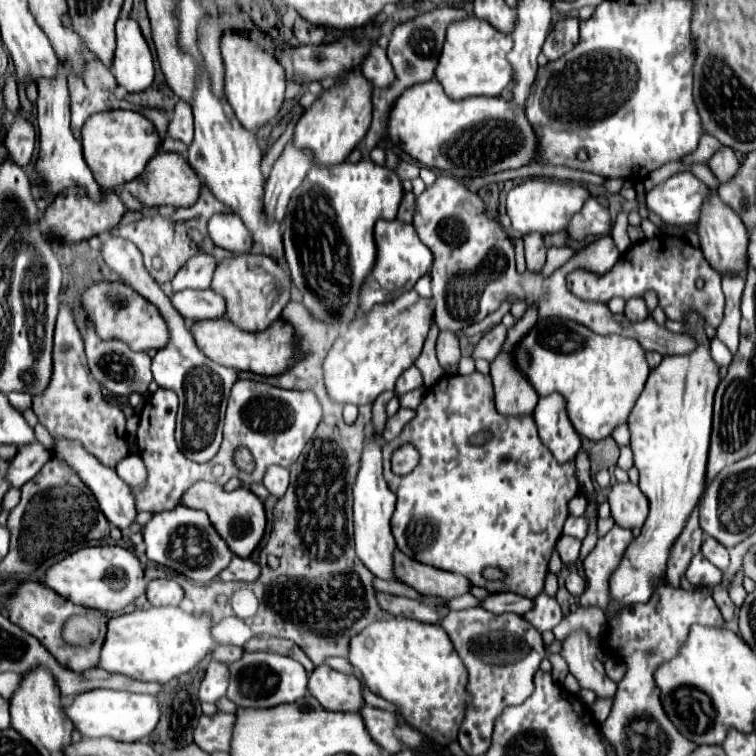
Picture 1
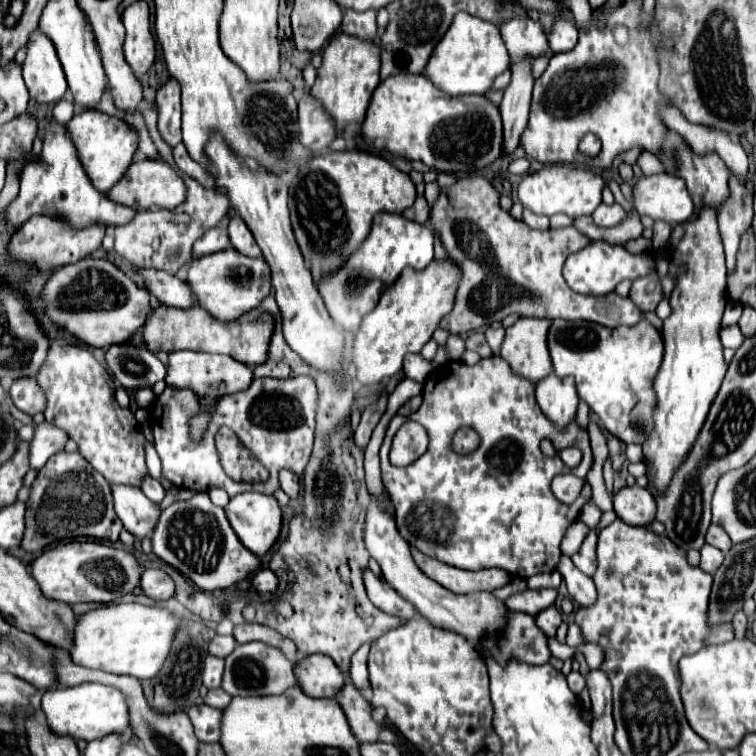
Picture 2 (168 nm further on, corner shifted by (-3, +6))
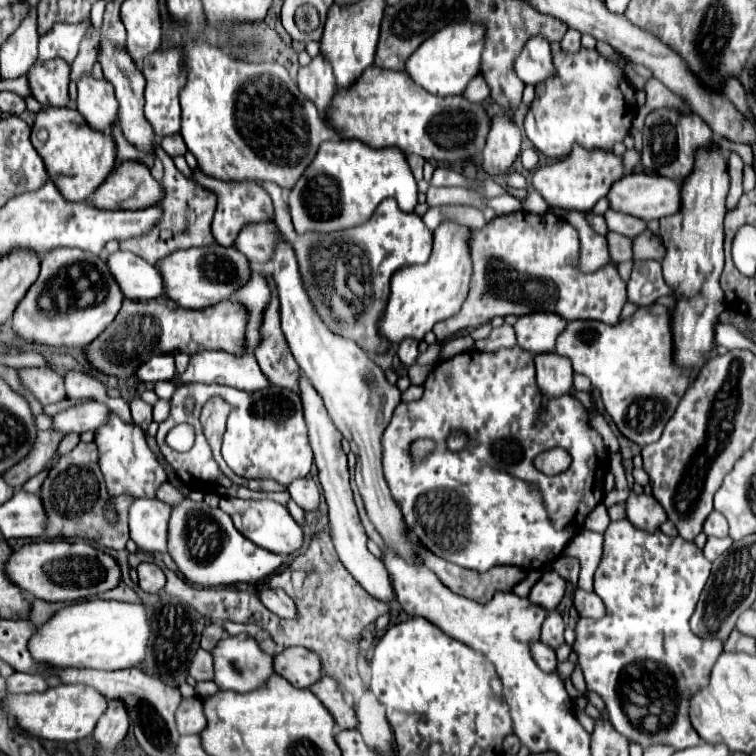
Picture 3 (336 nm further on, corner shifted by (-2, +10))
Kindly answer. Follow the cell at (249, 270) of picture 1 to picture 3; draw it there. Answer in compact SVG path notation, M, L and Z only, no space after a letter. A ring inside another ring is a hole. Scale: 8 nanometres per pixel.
M210 244L168 254L166 258L162 258L162 262L158 262L158 270L162 270L162 280L166 282L166 298L176 302L178 306L200 310L228 300L242 284L246 284L250 276L250 262L234 246L224 248L218 244Z

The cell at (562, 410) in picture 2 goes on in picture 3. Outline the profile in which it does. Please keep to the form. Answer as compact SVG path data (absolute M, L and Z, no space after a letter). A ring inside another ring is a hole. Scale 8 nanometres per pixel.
M538 354L534 356L536 362L536 378L538 388L548 398L556 398L562 394L568 394L572 390L572 366L568 358L562 358L560 354Z

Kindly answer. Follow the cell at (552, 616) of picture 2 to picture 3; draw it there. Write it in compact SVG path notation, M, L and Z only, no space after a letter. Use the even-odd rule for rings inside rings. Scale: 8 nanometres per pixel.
M556 610L548 612L548 616L546 616L544 624L542 624L542 636L540 638L542 638L544 644L548 644L554 650L560 644L564 644L564 620Z

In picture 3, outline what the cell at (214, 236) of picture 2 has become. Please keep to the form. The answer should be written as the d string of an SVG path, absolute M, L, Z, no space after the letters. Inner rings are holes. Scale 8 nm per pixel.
M194 168L192 176L204 186L210 188L218 194L218 208L214 214L214 222L212 222L212 234L216 238L216 242L220 246L232 246L234 240L238 238L238 230L242 230L242 226L250 224L250 222L266 222L266 220L274 220L274 204L270 200L270 196L266 194L266 190L262 190L260 184L256 182L224 182L224 180L216 180L206 176L202 170Z

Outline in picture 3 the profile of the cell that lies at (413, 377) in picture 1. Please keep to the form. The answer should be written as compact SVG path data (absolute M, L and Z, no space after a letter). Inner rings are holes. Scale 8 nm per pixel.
M404 338L398 346L398 356L406 366L412 366L418 356L418 342L414 342L414 338Z

